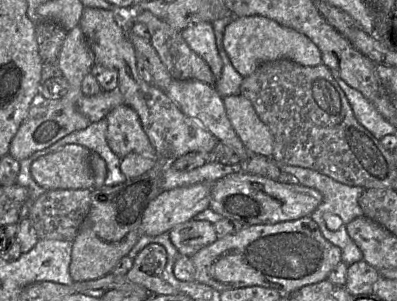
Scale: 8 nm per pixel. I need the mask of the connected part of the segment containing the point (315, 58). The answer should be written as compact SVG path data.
M264 16L235 17L227 25L222 42L233 67L243 78L251 75L262 64L279 59L288 59L302 66L322 64L321 52L312 40Z

